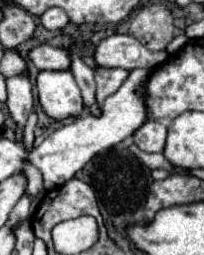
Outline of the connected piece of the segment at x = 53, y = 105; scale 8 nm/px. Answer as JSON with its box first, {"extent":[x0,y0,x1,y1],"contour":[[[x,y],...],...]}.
{"extent":[37,71,85,119],"contour":[[[39,71],[37,83],[39,103],[51,119],[65,119],[85,111],[81,91],[71,71]]]}

